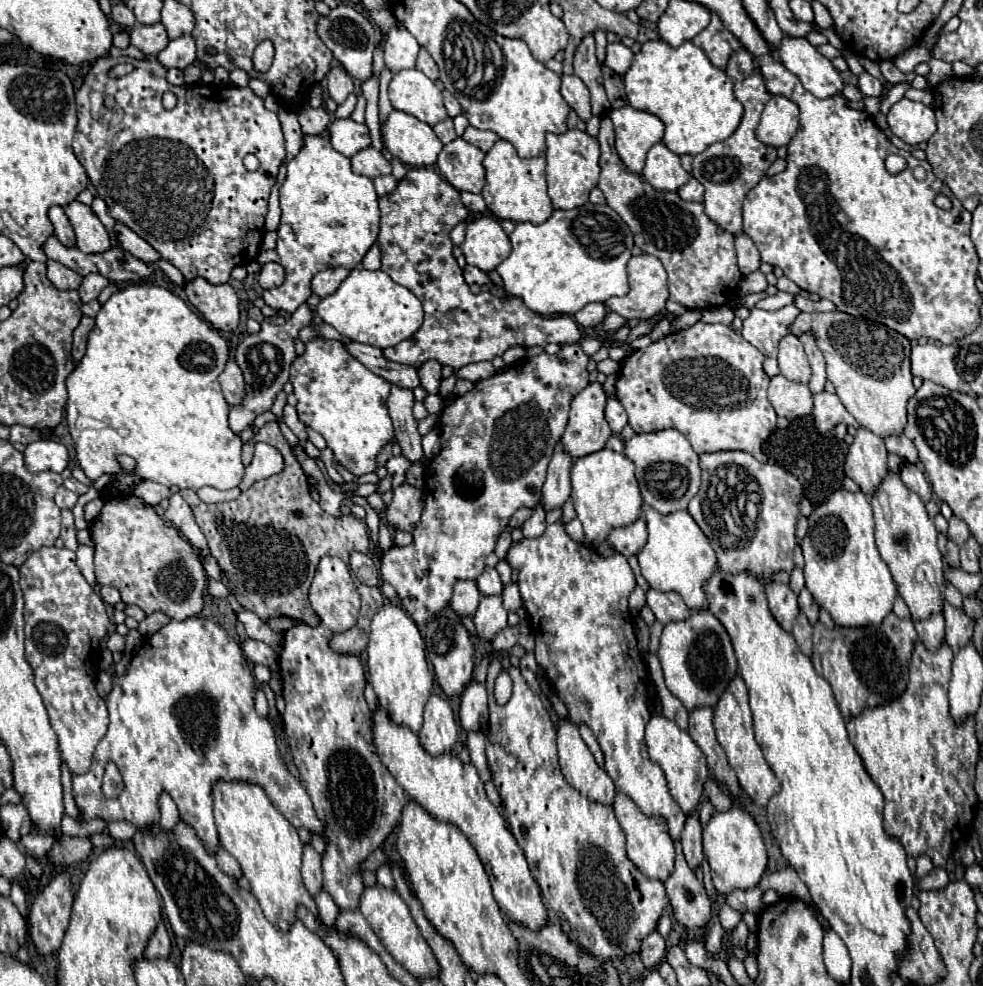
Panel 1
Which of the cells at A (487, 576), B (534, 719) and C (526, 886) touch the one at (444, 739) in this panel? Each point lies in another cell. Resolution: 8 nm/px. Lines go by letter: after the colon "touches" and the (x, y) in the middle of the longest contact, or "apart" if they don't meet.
A: apart
B: apart
C: touches (430, 753)

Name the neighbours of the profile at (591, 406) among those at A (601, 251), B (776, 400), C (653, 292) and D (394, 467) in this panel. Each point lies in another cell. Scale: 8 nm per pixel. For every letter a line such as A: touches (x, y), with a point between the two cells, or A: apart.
A: apart
B: apart
C: apart
D: apart

